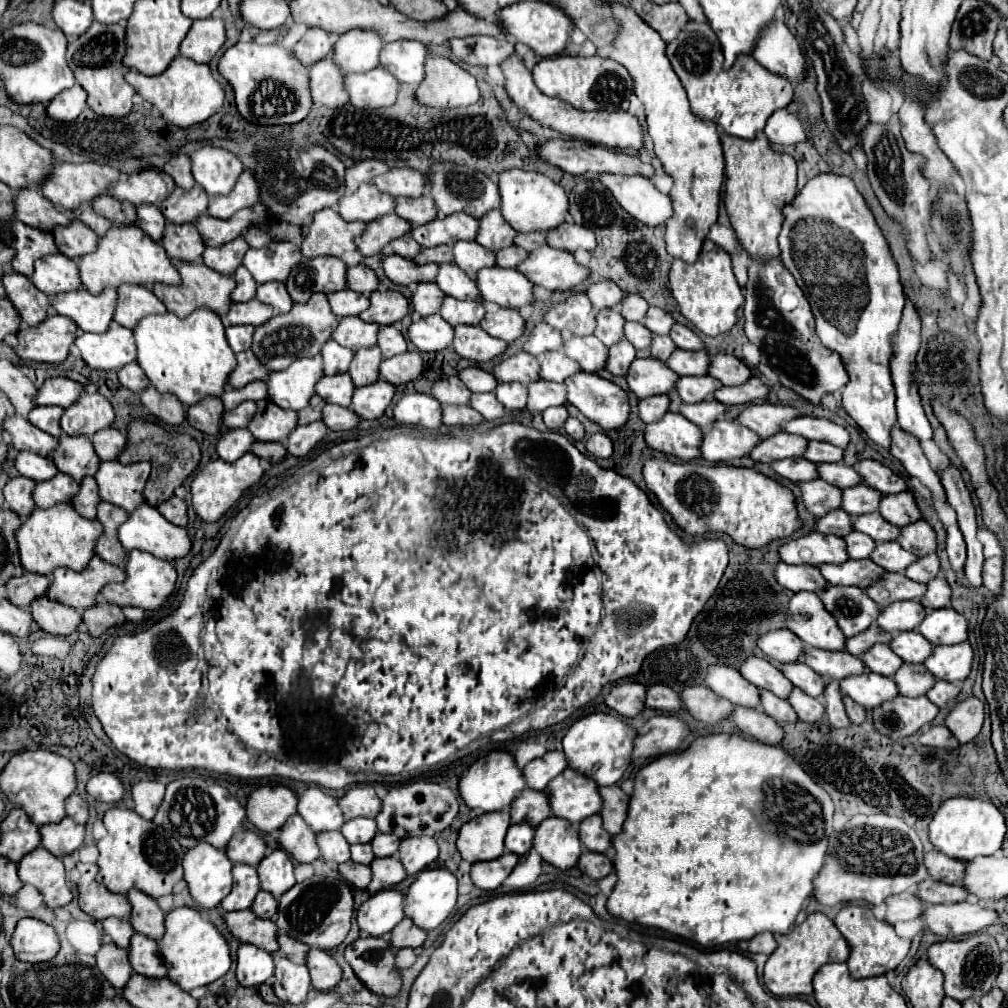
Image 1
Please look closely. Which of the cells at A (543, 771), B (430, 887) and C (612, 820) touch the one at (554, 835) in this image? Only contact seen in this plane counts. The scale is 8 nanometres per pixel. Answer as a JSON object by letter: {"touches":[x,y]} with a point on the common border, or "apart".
{"A":"apart","B":"apart","C":"apart"}

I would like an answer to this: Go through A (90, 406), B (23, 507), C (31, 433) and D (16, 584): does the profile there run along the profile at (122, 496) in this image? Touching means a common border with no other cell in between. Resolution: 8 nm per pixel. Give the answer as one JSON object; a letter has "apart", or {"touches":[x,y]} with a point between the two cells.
{"A":"apart","B":"apart","C":"apart","D":"apart"}

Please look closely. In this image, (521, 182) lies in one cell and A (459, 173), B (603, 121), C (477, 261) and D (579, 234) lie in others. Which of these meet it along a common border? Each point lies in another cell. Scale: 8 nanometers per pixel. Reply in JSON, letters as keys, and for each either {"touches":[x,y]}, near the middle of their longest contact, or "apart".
{"A":{"touches":[499,193]},"B":"apart","C":"apart","D":{"touches":[556,226]}}

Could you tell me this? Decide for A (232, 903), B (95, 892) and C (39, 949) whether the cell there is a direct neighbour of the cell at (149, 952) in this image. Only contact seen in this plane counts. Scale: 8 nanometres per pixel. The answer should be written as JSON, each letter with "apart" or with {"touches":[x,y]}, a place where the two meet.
{"A":"apart","B":"apart","C":"apart"}

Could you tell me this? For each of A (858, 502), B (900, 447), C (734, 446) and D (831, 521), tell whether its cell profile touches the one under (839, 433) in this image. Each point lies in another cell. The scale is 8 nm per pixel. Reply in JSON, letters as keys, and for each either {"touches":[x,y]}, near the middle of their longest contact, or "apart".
{"A":"apart","B":"apart","C":"apart","D":"apart"}

